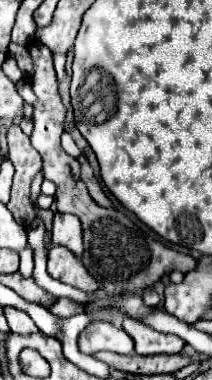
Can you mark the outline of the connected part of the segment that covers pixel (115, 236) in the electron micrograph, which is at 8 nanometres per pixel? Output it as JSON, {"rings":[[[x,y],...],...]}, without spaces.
{"rings":[[[30,42],[28,52],[32,56],[34,72],[28,78],[34,94],[36,94],[36,104],[34,104],[34,130],[32,130],[32,146],[40,152],[44,160],[44,178],[52,180],[56,184],[56,210],[58,212],[70,212],[80,218],[82,222],[82,232],[84,232],[84,256],[82,262],[86,270],[98,280],[100,288],[106,290],[108,296],[122,296],[122,294],[134,294],[142,292],[146,288],[152,288],[164,274],[170,274],[172,270],[180,270],[186,274],[188,270],[196,268],[196,260],[188,254],[180,254],[162,242],[158,242],[152,234],[144,232],[138,228],[132,220],[128,220],[122,212],[116,208],[102,208],[98,206],[84,182],[78,178],[80,174],[80,164],[76,158],[68,156],[62,146],[60,146],[60,136],[64,132],[64,118],[66,118],[66,108],[60,100],[58,94],[58,80],[52,64],[52,54],[46,46],[40,42]]]}

